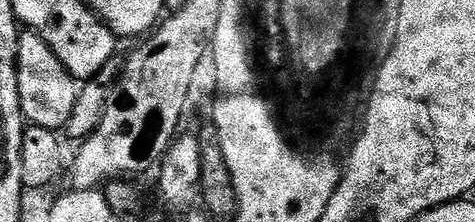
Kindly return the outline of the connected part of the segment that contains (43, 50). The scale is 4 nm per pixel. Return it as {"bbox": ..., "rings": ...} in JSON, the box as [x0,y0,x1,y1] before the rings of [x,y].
{"bbox":[16,30,78,130],"rings":[[[31,30],[20,32],[20,41],[16,47],[16,73],[18,74],[18,98],[22,114],[29,125],[37,124],[43,128],[60,130],[65,127],[74,111],[74,102],[78,91],[78,82],[58,62],[58,54],[42,42],[39,34]]]}

